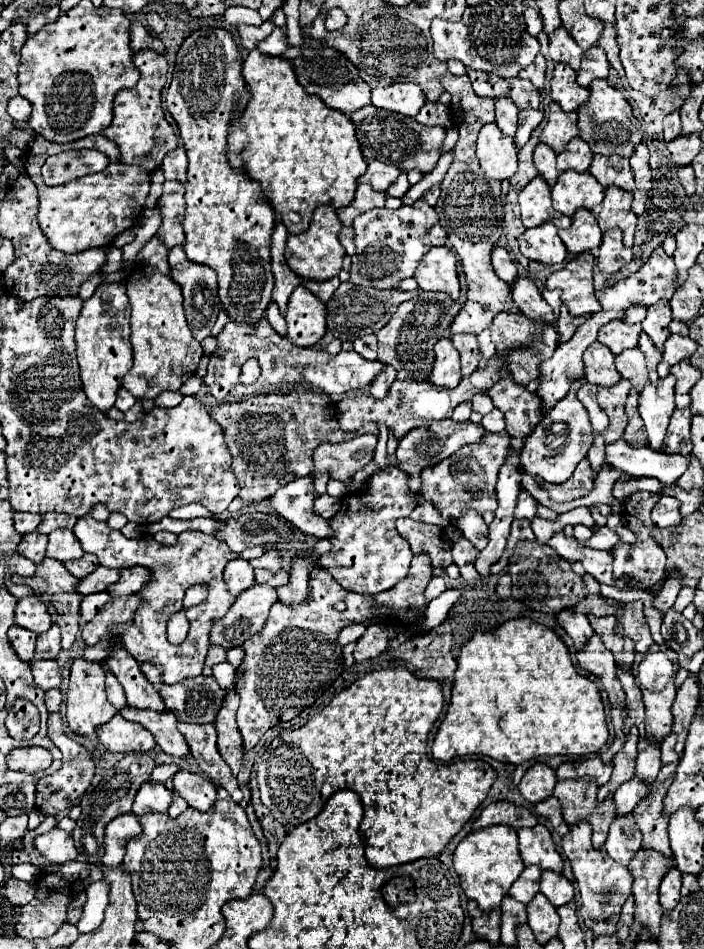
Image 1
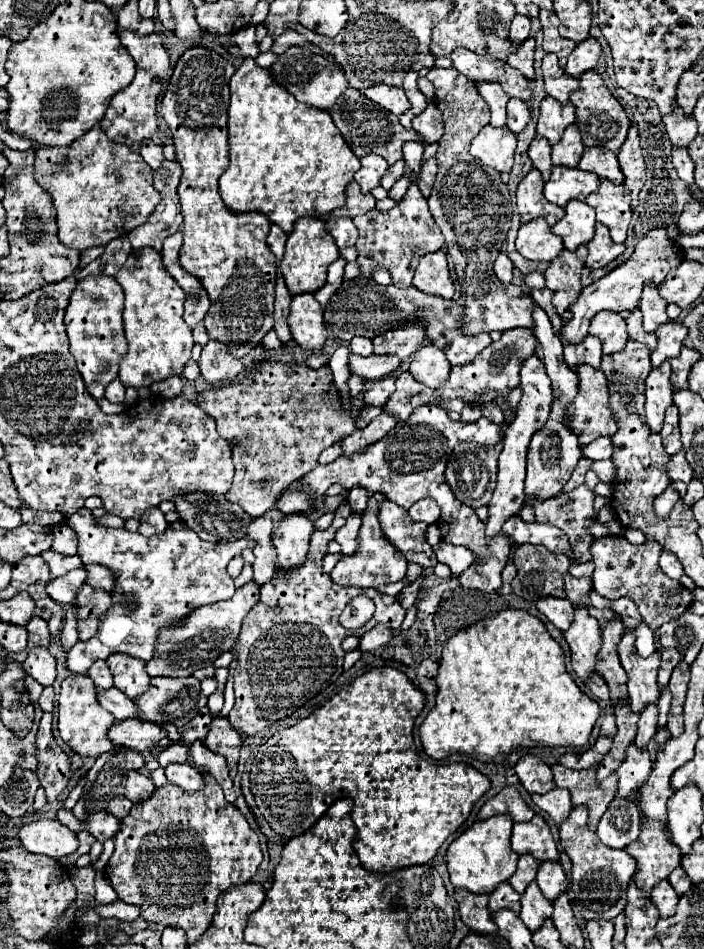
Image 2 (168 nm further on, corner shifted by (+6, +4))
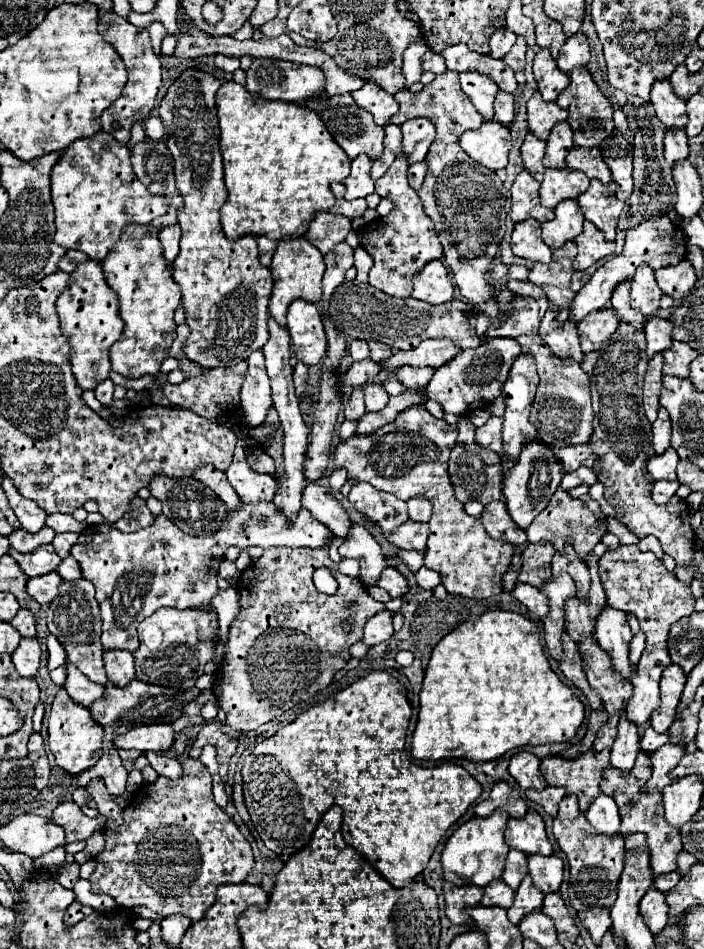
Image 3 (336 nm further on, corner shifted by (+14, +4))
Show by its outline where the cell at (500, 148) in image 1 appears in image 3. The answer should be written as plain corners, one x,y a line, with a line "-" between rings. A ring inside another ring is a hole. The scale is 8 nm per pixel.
486,121
480,129
466,131
460,137
460,147
480,165
490,171
504,169
508,165
508,151
512,149
512,137
508,127
498,121

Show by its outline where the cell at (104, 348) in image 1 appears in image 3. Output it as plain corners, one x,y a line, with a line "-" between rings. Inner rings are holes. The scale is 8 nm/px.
86,261
76,267
76,271
70,275
70,283
66,291
56,301
58,317
60,317
60,329
62,335
68,337
70,345
70,363
72,373
76,377
76,383
86,389
96,389
96,385
110,375
110,347
122,337
124,323
118,313
118,297
108,287
102,265
98,261

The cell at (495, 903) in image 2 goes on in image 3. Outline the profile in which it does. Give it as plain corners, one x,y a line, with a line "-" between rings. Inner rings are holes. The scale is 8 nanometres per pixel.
496,879
484,887
484,897
482,897
480,905
486,905
486,907
498,905
502,909
508,909
512,905
512,901
514,901
514,891
510,891
502,879

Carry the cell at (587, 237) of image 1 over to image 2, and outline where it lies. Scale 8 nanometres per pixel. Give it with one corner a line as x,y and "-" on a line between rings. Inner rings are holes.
570,201
566,205
566,215
552,227
552,231
562,239
568,251
576,251
580,245
594,237
594,209
584,201

